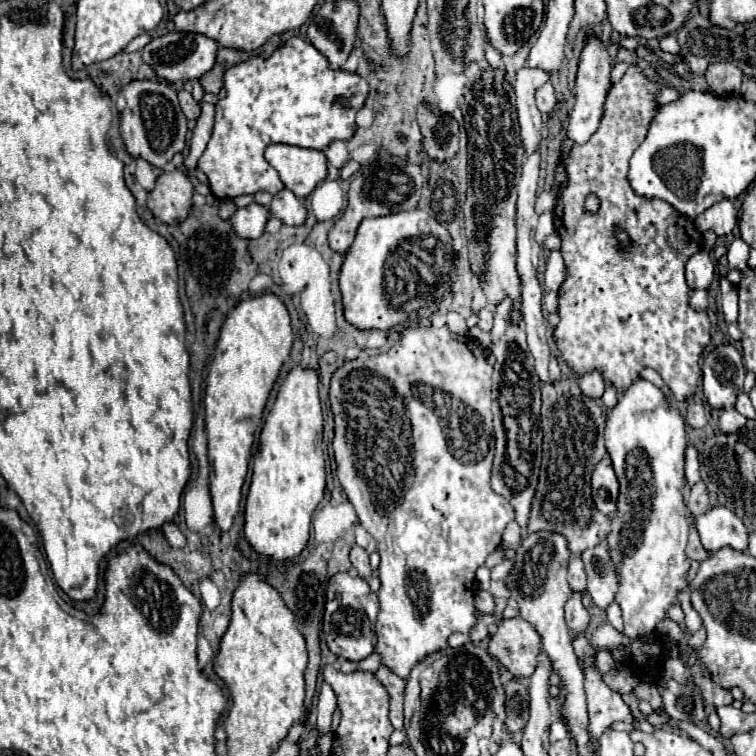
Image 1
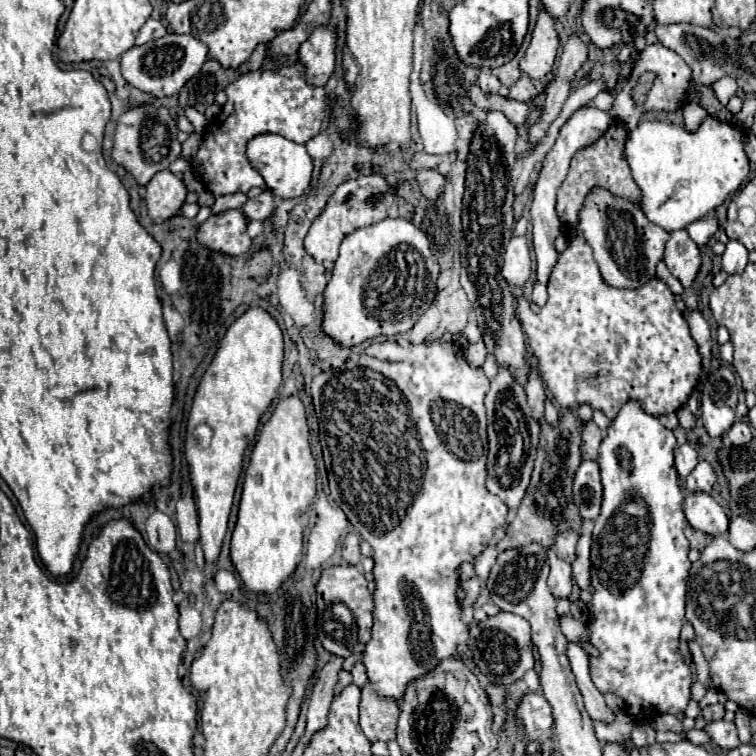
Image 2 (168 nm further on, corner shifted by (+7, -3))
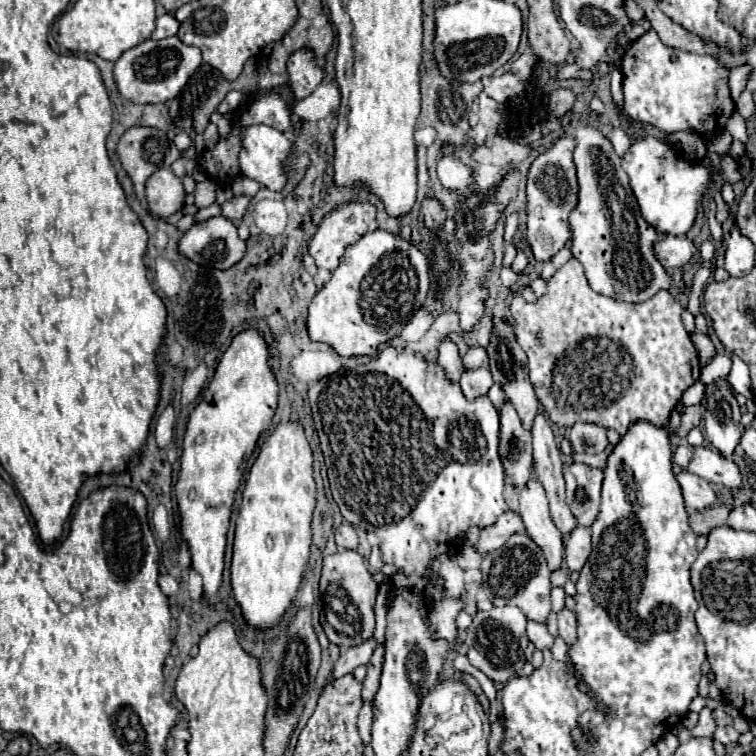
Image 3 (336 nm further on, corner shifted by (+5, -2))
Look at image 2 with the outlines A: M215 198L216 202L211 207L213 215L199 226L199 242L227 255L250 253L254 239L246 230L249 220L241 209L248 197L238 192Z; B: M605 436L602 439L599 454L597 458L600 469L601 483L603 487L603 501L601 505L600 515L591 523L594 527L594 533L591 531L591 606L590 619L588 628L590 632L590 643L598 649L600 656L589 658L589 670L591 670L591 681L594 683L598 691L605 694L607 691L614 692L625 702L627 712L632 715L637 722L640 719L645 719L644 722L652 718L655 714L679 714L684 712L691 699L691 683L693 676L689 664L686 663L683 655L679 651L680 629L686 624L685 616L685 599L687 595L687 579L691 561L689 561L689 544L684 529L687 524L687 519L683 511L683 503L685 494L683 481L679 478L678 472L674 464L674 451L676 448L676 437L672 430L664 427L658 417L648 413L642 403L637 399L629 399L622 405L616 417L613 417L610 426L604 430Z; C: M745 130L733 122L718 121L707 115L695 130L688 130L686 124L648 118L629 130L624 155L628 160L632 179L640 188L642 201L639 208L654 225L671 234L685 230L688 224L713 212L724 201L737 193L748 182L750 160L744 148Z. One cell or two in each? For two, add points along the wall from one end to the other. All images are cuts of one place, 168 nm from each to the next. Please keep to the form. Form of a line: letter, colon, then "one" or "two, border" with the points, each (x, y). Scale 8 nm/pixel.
A: two, border (240, 209), (231, 208), (213, 214)
B: one
C: one

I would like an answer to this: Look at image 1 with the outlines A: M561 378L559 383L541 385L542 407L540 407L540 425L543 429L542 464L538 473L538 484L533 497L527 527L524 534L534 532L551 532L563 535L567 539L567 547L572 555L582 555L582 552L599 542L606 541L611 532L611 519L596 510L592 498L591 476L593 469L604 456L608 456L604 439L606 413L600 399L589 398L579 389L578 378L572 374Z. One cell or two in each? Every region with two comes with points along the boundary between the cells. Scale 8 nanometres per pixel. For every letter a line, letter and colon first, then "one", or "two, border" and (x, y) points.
A: one

